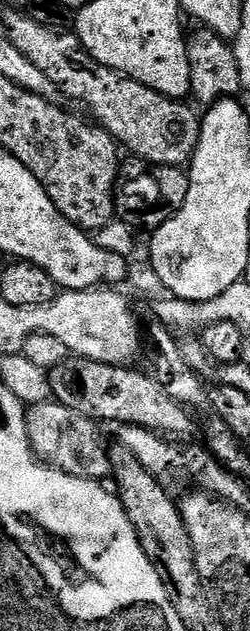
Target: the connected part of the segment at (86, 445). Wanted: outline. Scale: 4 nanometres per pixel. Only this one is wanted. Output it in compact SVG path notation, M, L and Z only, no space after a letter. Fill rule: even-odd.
M52 400L29 407L26 419L29 443L40 462L80 479L103 481L112 476L108 446L101 445L98 424L93 419Z

